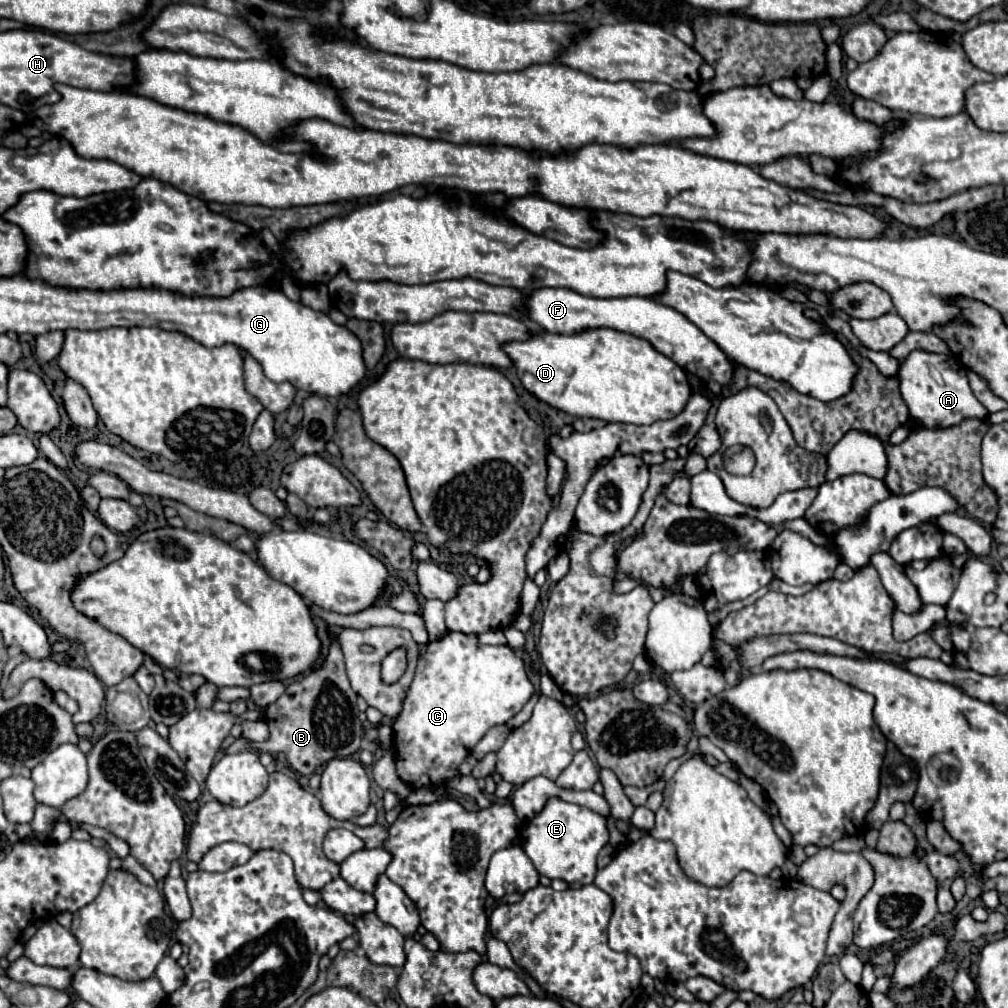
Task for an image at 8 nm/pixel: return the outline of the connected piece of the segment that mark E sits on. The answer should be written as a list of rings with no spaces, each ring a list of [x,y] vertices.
[[[552,797],[546,801],[544,809],[522,825],[520,829],[520,845],[524,853],[530,857],[532,865],[540,875],[548,879],[562,879],[570,885],[570,889],[578,889],[588,885],[596,877],[596,855],[608,843],[608,827],[606,819],[598,813],[566,803],[560,797]]]

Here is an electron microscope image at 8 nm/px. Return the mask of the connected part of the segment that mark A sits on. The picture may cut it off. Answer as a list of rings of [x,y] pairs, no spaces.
[[[912,351],[898,369],[898,381],[902,399],[906,401],[910,415],[928,429],[952,427],[966,417],[978,417],[978,419],[988,417],[988,409],[974,397],[968,385],[966,367],[956,357],[928,351]]]

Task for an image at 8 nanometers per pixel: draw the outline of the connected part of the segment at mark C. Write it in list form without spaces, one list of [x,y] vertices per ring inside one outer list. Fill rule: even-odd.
[[[448,633],[440,641],[428,643],[402,713],[392,725],[398,777],[412,789],[436,791],[460,773],[460,763],[486,731],[492,725],[508,723],[532,693],[524,661],[508,645],[480,647],[474,635],[464,633]]]

